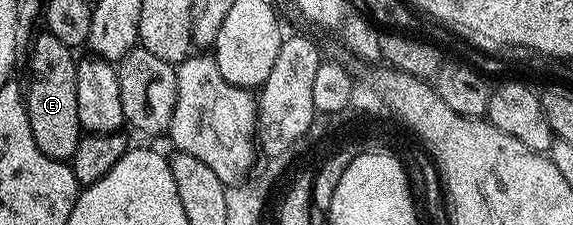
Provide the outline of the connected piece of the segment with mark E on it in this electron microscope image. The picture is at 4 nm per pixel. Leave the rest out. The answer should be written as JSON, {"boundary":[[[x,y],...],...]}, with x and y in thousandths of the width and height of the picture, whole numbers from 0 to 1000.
{"boundary":[[[86,160],[66,169],[52,222],[52,369],[42,382],[42,449],[49,533],[56,551],[56,604],[63,604],[63,649],[77,676],[77,693],[91,693],[98,711],[113,720],[127,702],[133,640],[147,582],[140,551],[140,498],[133,498],[133,320],[136,276],[129,258],[131,227],[124,209],[105,196],[105,178]]]}

